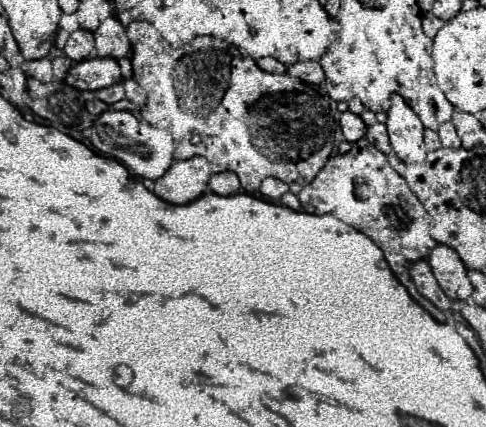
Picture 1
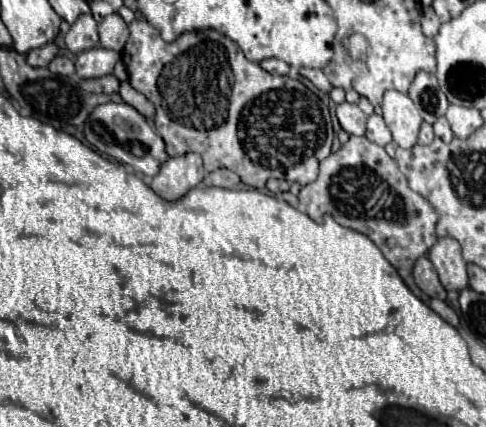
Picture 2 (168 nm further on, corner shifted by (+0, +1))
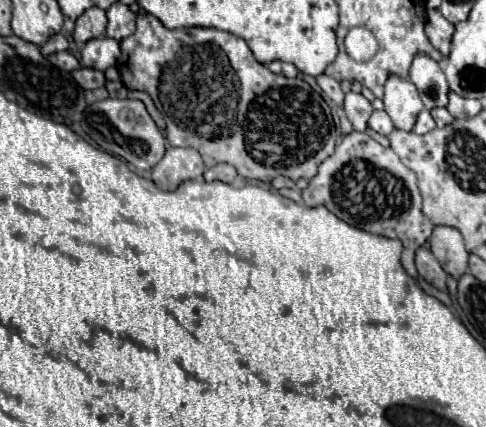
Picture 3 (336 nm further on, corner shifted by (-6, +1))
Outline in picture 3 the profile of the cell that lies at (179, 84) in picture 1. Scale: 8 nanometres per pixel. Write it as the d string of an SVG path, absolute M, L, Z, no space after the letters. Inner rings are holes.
M138 14L136 32L120 42L120 76L128 90L144 90L156 102L166 120L170 146L190 146L198 150L208 168L226 162L246 180L270 184L276 176L314 178L318 166L334 152L336 126L330 106L302 78L286 78L270 72L250 52L248 44L216 28L178 28L168 30L152 14Z

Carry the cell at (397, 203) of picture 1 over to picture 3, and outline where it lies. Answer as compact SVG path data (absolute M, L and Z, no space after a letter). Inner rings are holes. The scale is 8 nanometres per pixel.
M364 132L344 136L342 144L336 146L336 152L320 164L318 174L310 180L308 188L302 192L302 198L306 206L326 206L350 226L400 240L404 244L402 266L408 276L418 280L414 254L428 242L434 224L428 222L422 212L422 194L418 190L416 174L400 162L392 148L380 146Z

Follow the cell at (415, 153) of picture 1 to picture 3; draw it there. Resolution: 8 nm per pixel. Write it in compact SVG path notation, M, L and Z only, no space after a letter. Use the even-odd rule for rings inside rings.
M390 76L384 86L384 110L392 118L394 126L404 132L412 132L416 124L416 114L424 108L420 102L416 86L398 76Z

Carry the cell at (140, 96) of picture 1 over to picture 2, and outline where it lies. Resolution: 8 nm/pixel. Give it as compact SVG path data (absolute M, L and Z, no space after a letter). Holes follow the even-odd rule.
M122 82L120 84L120 96L122 96L122 100L126 104L134 106L146 120L152 120L154 118L154 106L152 106L152 102L142 92L134 90L128 82Z

